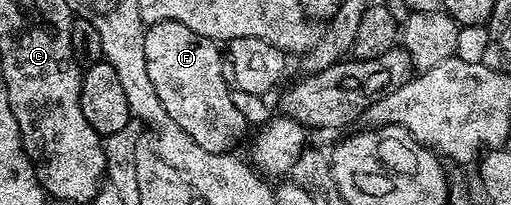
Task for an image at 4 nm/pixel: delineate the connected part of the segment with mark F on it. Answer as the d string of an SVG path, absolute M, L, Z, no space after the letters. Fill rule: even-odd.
M163 21L146 26L143 53L147 56L147 77L151 77L151 85L155 85L155 93L159 93L159 101L163 101L163 109L167 109L167 117L195 141L195 145L203 145L211 153L232 152L233 146L245 135L247 124L243 113L235 109L233 91L230 80L223 77L223 65L226 60L216 42L192 29L187 25L179 25L179 21Z

